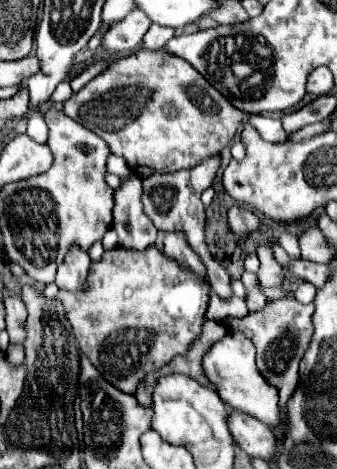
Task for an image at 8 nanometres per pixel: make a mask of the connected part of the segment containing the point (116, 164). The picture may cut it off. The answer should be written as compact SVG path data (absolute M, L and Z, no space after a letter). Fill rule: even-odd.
M110 154L110 156L108 156L108 160L106 160L106 166L108 166L108 172L112 172L112 174L118 174L122 180L124 180L126 176L130 176L130 168L128 168L128 164L126 164L122 158L114 156L114 154Z

